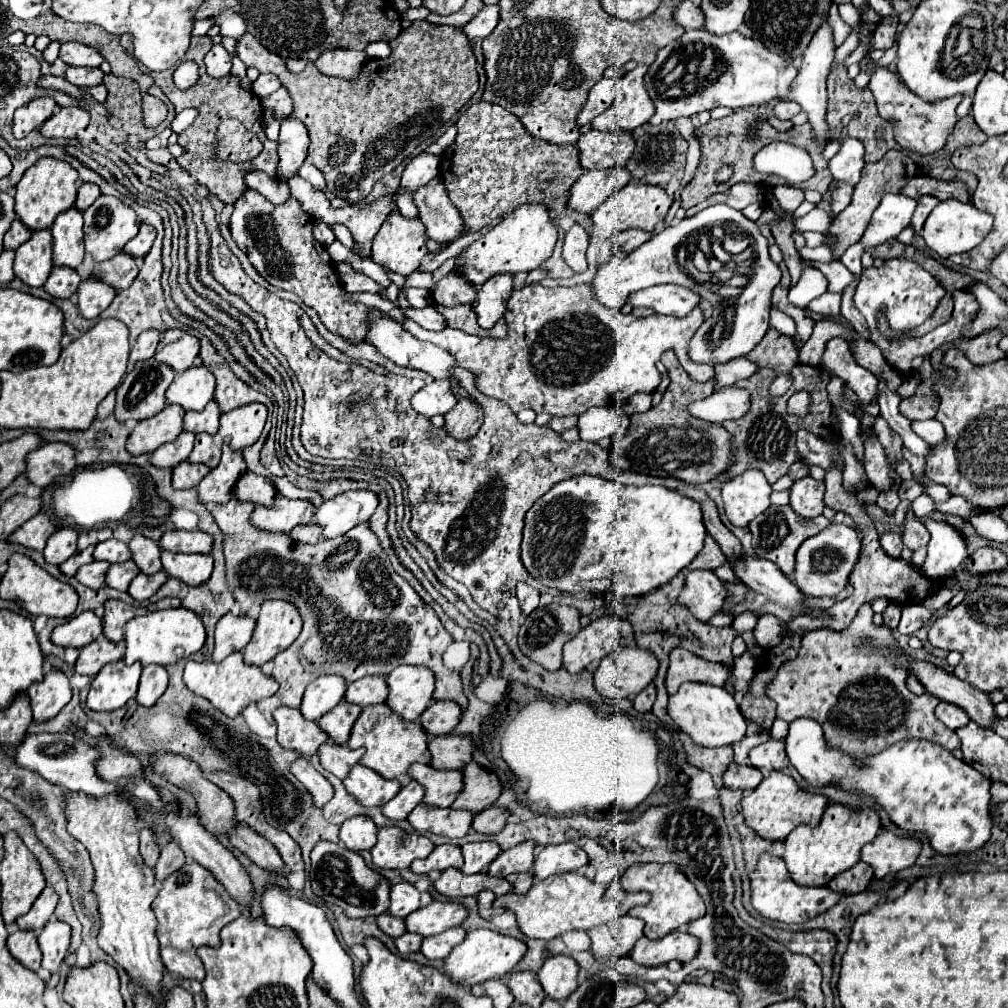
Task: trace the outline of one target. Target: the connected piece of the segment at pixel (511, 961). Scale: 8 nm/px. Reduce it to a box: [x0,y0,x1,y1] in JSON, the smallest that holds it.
[441,930,527,986]

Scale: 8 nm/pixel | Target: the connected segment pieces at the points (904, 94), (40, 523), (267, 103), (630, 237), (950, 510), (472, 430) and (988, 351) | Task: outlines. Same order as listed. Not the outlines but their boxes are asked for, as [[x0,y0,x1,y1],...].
[[869,68,961,156],[7,512,55,550],[261,86,293,119],[613,230,653,252],[935,496,981,518],[445,398,483,440],[953,330,1007,366]]

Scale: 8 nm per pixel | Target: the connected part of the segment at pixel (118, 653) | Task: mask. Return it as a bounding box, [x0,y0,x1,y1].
[75,636,125,676]

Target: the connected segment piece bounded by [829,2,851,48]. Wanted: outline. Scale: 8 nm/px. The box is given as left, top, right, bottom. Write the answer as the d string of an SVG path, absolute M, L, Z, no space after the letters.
M833 2L831 4L831 10L829 10L829 24L833 26L833 36L835 36L835 46L839 48L841 44L843 44L843 40L849 36L849 32L851 32L851 28L839 18L839 14L837 14L837 4Z

